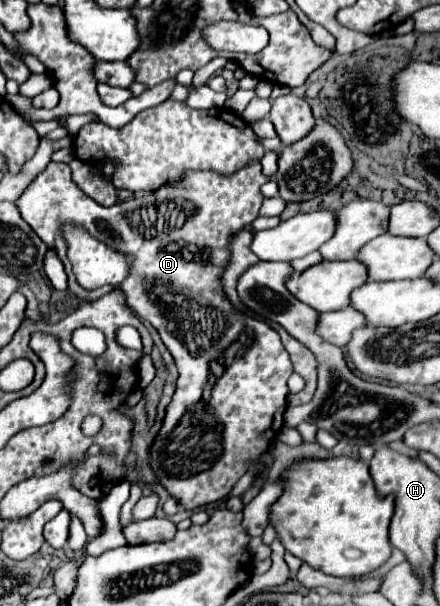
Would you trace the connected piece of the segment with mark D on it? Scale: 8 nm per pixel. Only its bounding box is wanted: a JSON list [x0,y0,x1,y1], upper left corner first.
[17,163,293,511]

